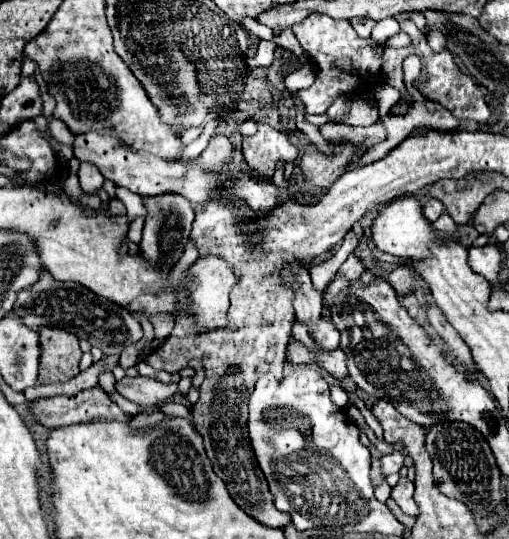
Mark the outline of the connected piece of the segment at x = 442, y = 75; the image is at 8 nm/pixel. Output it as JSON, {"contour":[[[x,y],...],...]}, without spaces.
{"contour":[[[408,19],[408,21],[402,23],[402,31],[406,31],[406,33],[412,37],[412,45],[414,45],[414,47],[420,51],[420,55],[424,57],[422,61],[424,61],[424,67],[426,67],[426,71],[428,71],[428,75],[430,75],[428,83],[424,83],[424,85],[420,87],[422,95],[426,95],[430,101],[436,101],[436,103],[444,105],[444,107],[446,107],[448,111],[452,111],[452,115],[458,117],[458,119],[472,119],[472,121],[478,121],[478,123],[488,121],[488,117],[492,115],[492,111],[490,111],[490,107],[488,107],[488,103],[486,103],[486,99],[484,99],[482,89],[472,81],[470,75],[464,75],[464,73],[458,69],[458,65],[456,65],[454,59],[452,59],[452,53],[450,53],[448,49],[444,49],[444,51],[440,51],[440,53],[432,51],[432,47],[430,47],[428,41],[426,41],[426,33],[420,31],[420,29],[414,25],[412,19]]]}

